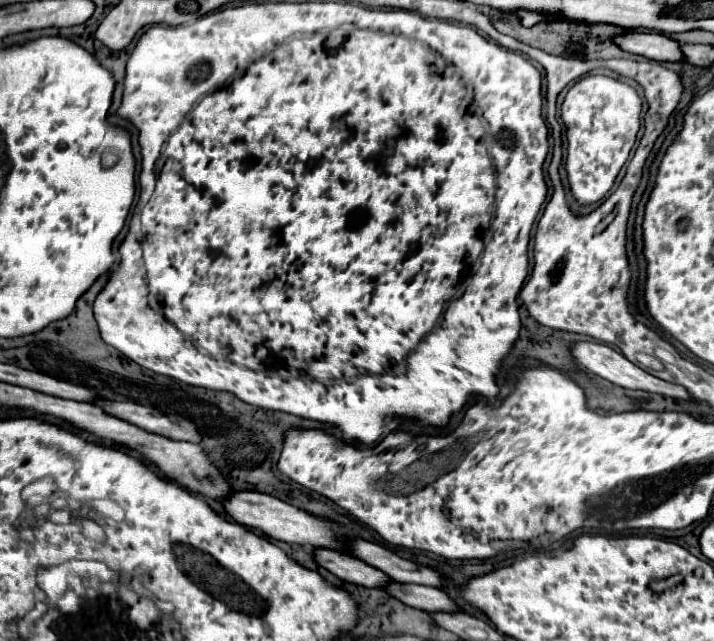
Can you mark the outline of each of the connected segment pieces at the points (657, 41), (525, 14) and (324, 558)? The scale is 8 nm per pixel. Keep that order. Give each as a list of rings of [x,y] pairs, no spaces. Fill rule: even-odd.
[[[625,31],[613,37],[613,43],[627,53],[643,55],[653,61],[681,61],[679,43],[671,41],[661,33],[639,33],[639,31]]]
[[[519,11],[517,15],[521,17],[521,23],[523,23],[525,27],[533,27],[533,25],[535,25],[535,23],[539,23],[539,21],[557,19],[557,17],[547,17],[547,15],[541,15],[541,13],[529,13],[529,11]]]
[[[315,547],[315,549],[311,549],[311,555],[317,565],[321,565],[323,569],[327,569],[329,573],[333,573],[335,577],[339,577],[341,581],[347,581],[347,583],[355,583],[361,587],[383,587],[391,581],[379,569],[373,569],[373,567],[365,565],[363,561],[357,561],[355,557],[351,557],[347,553],[339,553],[335,549]]]

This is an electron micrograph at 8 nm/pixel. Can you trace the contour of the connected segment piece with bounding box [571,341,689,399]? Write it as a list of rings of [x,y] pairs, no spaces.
[[[575,341],[571,343],[571,355],[573,359],[583,365],[587,371],[599,375],[601,379],[607,379],[613,385],[625,387],[625,389],[641,389],[641,391],[649,391],[649,393],[659,393],[659,395],[667,395],[667,397],[677,397],[677,399],[689,399],[689,395],[685,393],[685,389],[681,389],[679,385],[667,383],[663,379],[657,379],[653,375],[649,375],[647,371],[643,371],[641,367],[633,365],[629,359],[625,359],[619,351],[607,347],[605,343],[595,343],[595,341]]]

